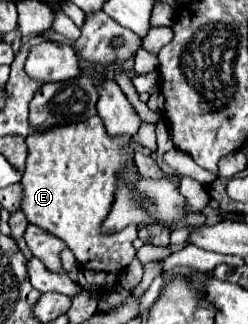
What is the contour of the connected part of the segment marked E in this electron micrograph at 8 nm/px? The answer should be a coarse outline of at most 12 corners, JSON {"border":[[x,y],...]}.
{"border":[[98,115],[32,131],[28,223],[82,269],[122,273],[136,227],[102,231],[118,179],[130,135]]}

